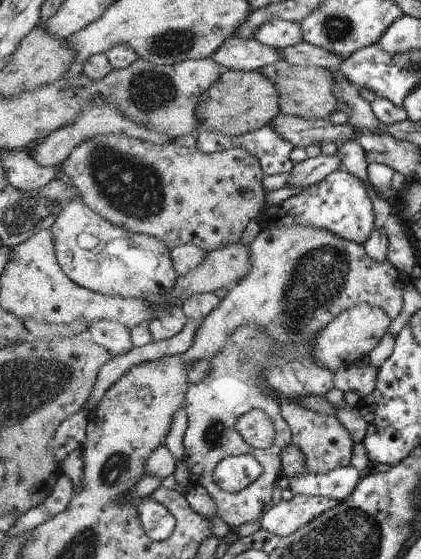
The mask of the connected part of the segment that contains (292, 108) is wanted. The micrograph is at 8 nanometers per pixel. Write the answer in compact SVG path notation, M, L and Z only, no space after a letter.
M279 60L259 71L275 84L281 114L299 116L306 120L323 119L328 118L334 111L343 108L343 105L336 100L333 91L334 79L328 69L313 66L292 66Z

